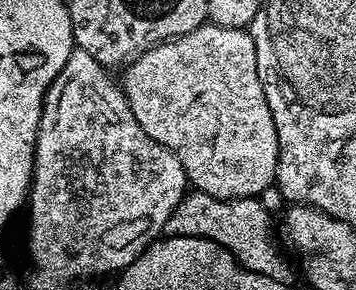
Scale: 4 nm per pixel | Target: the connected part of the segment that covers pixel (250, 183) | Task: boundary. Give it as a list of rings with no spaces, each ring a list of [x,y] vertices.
[[[197,27],[179,39],[149,47],[129,60],[122,73],[120,90],[132,109],[132,117],[140,121],[140,129],[152,141],[174,152],[193,190],[216,199],[252,199],[272,187],[278,174],[278,134],[256,69],[256,45],[249,30]]]

